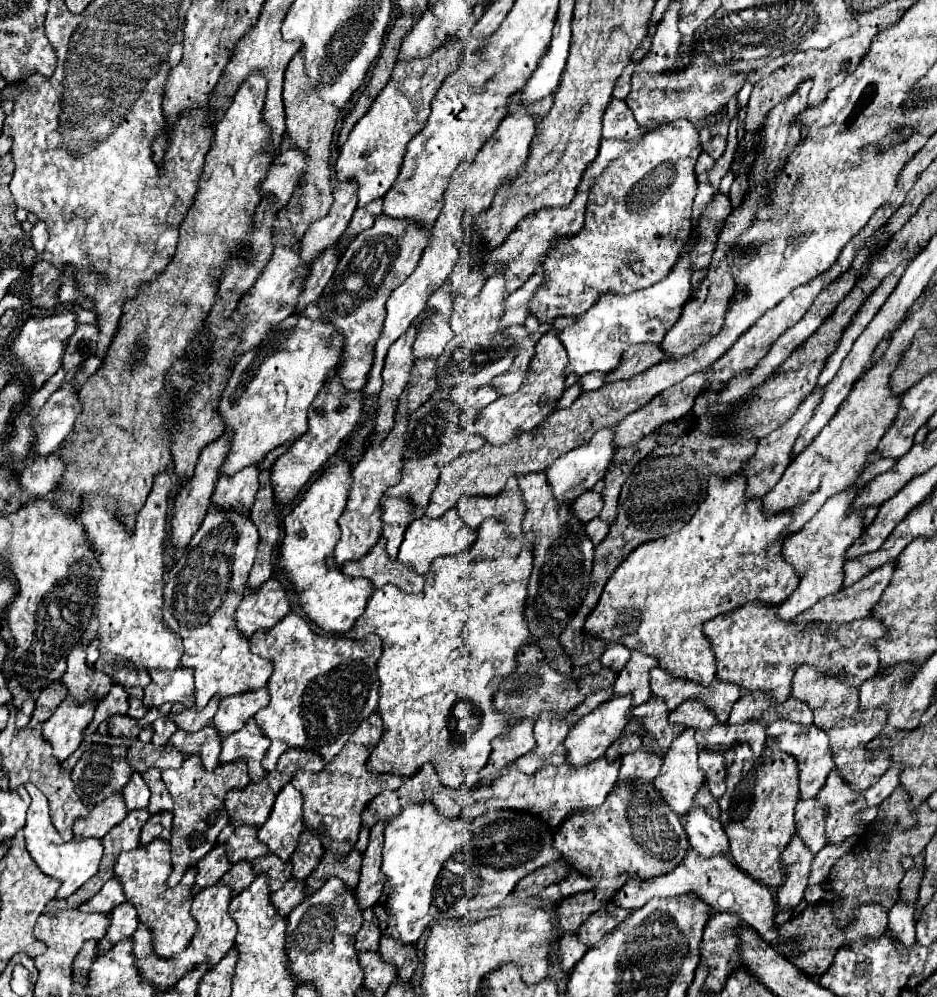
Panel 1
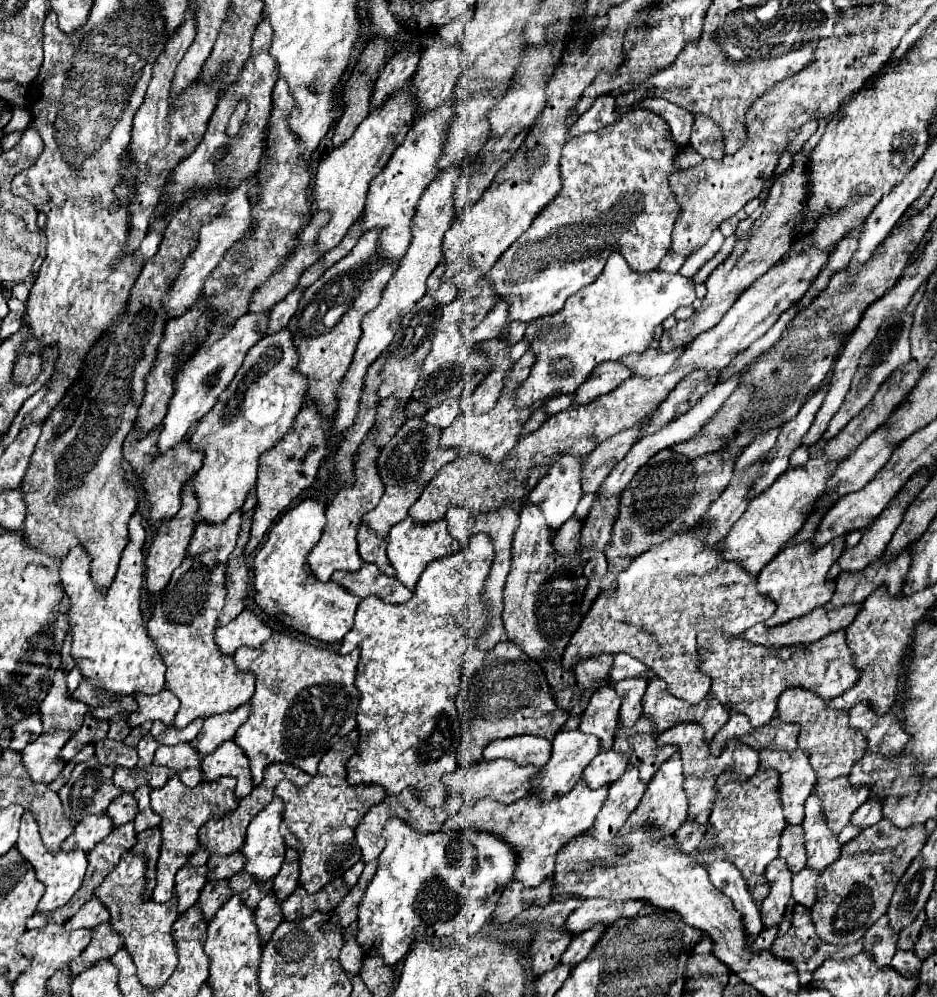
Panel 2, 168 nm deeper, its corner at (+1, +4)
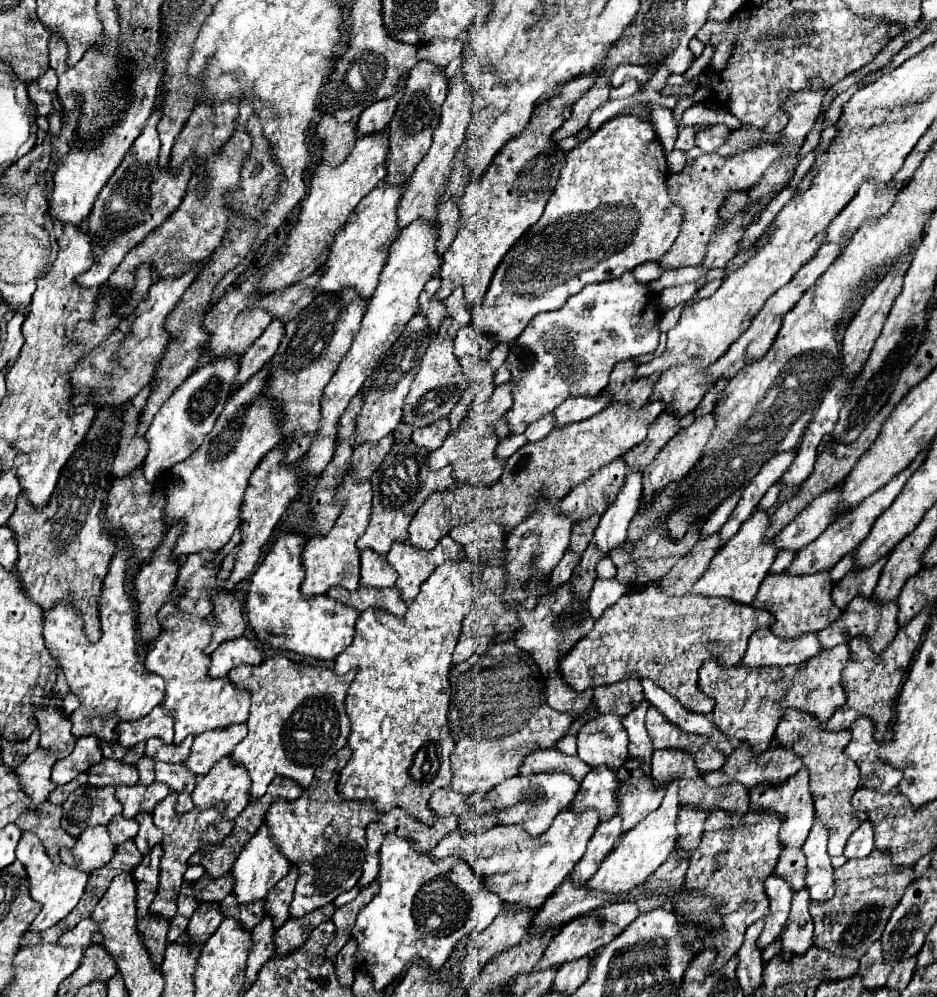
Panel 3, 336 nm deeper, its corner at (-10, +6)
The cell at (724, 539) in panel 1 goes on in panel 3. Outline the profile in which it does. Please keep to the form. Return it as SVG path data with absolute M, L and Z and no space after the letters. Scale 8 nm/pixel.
M651 585L641 593L623 595L615 605L607 607L595 627L561 657L559 673L579 693L589 687L613 685L631 675L651 679L661 683L687 711L709 715L713 703L705 695L699 695L699 667L707 659L719 659L723 667L739 665L749 637L759 627L769 627L773 619L765 609L737 605L731 599L703 599L691 593L685 597L669 597L657 585Z

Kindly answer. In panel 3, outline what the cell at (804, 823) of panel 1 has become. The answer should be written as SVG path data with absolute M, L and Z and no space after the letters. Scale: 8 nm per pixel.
M783 849L781 851L781 857L779 857L779 863L773 871L775 875L783 877L789 881L791 889L793 891L799 891L803 889L803 877L805 877L805 867L803 867L803 851L801 849Z

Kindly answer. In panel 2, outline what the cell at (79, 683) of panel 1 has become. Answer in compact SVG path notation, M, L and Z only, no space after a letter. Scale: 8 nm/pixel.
M58 667L52 677L52 687L46 699L40 703L40 713L44 721L44 731L48 729L72 729L76 731L82 725L84 715L88 713L88 705L74 699L66 687L68 671Z

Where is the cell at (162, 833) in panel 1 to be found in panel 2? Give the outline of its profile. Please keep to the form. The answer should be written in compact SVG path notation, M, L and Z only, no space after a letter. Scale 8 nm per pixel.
M150 827L138 835L138 843L134 845L136 853L148 853L148 889L154 889L154 875L156 875L156 861L162 845L160 827Z

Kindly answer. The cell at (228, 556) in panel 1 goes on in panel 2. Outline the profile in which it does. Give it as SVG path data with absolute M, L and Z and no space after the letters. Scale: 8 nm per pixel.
M206 551L202 555L186 555L182 565L172 573L172 581L156 597L154 613L148 621L148 631L156 641L160 655L166 661L166 687L180 699L180 709L176 713L174 725L186 727L196 717L210 717L216 713L232 711L238 705L246 703L254 695L256 675L250 671L240 671L232 655L224 655L214 641L216 621L226 601L226 563L216 561L216 551Z

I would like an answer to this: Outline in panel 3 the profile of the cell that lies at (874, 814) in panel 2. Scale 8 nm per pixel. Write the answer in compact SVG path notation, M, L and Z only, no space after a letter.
M863 823L847 841L845 845L845 857L847 859L865 859L873 851L873 831L871 823Z

